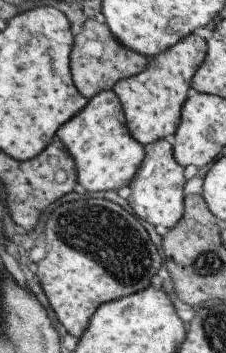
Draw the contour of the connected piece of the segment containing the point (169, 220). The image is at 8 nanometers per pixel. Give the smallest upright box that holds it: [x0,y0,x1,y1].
[127,139,186,228]

